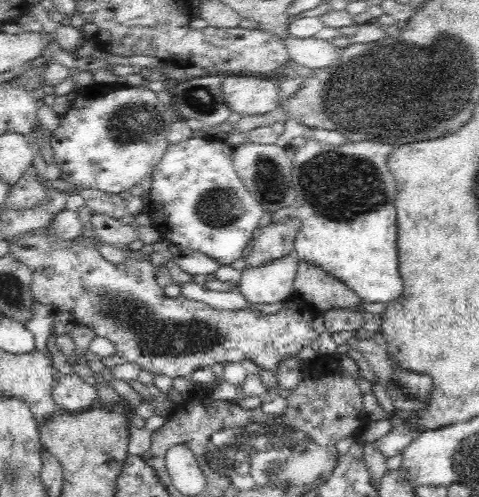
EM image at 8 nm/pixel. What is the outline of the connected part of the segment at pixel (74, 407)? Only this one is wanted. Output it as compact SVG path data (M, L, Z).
M77 373L60 375L51 385L52 398L63 411L82 413L98 401L94 387L80 379Z

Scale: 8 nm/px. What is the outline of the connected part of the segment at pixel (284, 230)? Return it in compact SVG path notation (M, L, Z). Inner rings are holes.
M296 219L270 222L257 233L245 254L246 268L264 268L264 264L275 263L295 251L294 238L300 228Z

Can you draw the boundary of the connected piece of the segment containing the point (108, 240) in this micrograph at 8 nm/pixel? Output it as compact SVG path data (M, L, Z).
M92 213L91 222L94 233L102 245L126 248L138 239L138 231L132 224L122 224L120 220L110 216Z

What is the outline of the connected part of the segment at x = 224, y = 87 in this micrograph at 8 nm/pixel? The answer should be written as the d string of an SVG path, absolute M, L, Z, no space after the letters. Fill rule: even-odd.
M226 76L221 84L221 94L231 112L243 116L274 112L278 103L279 78L254 76Z

